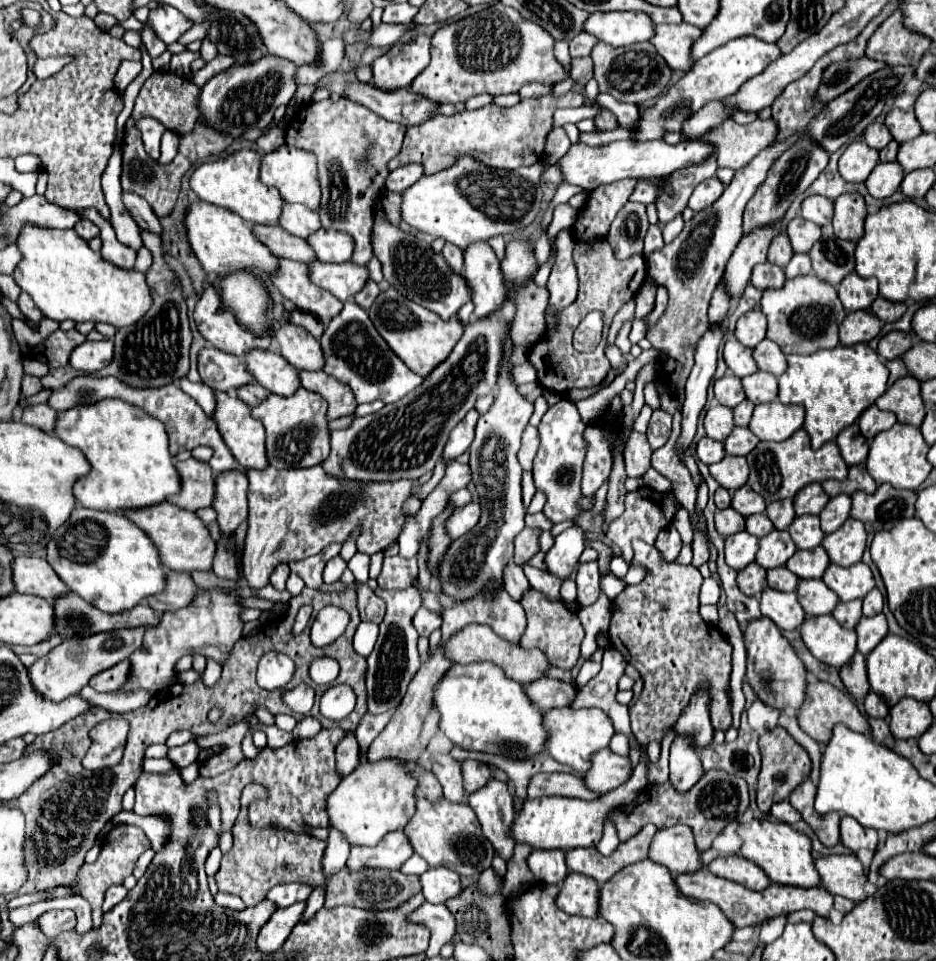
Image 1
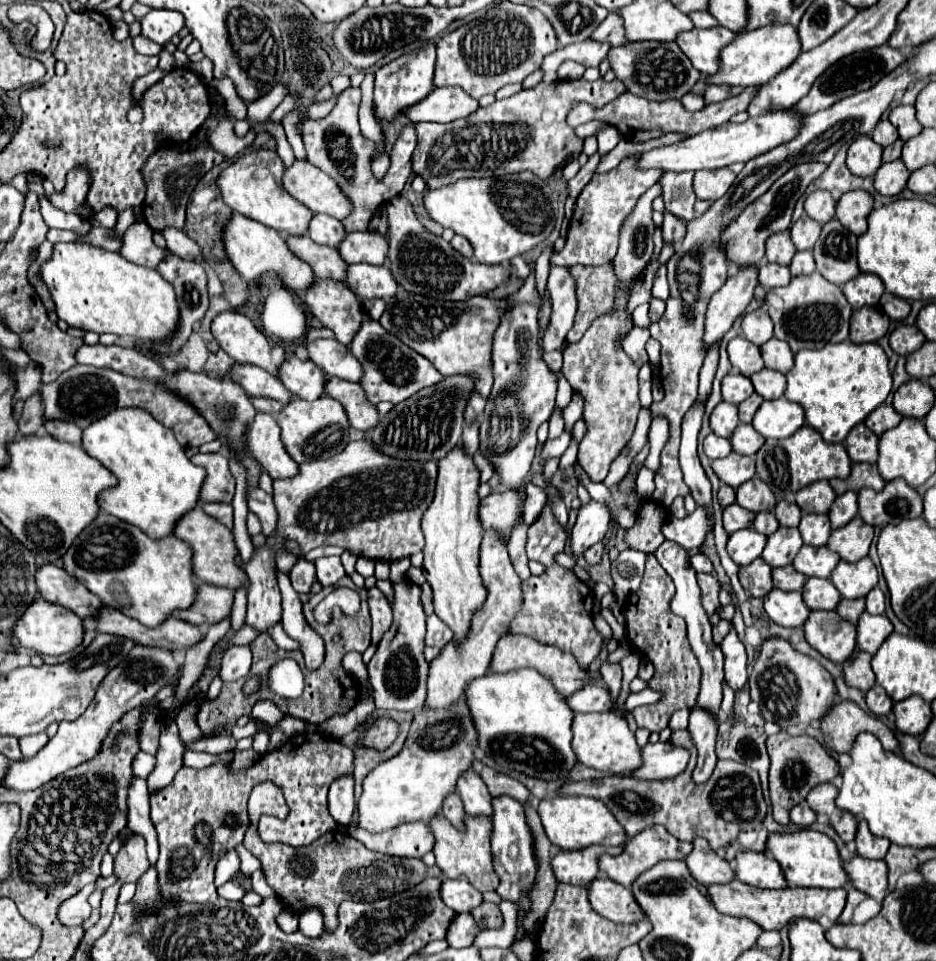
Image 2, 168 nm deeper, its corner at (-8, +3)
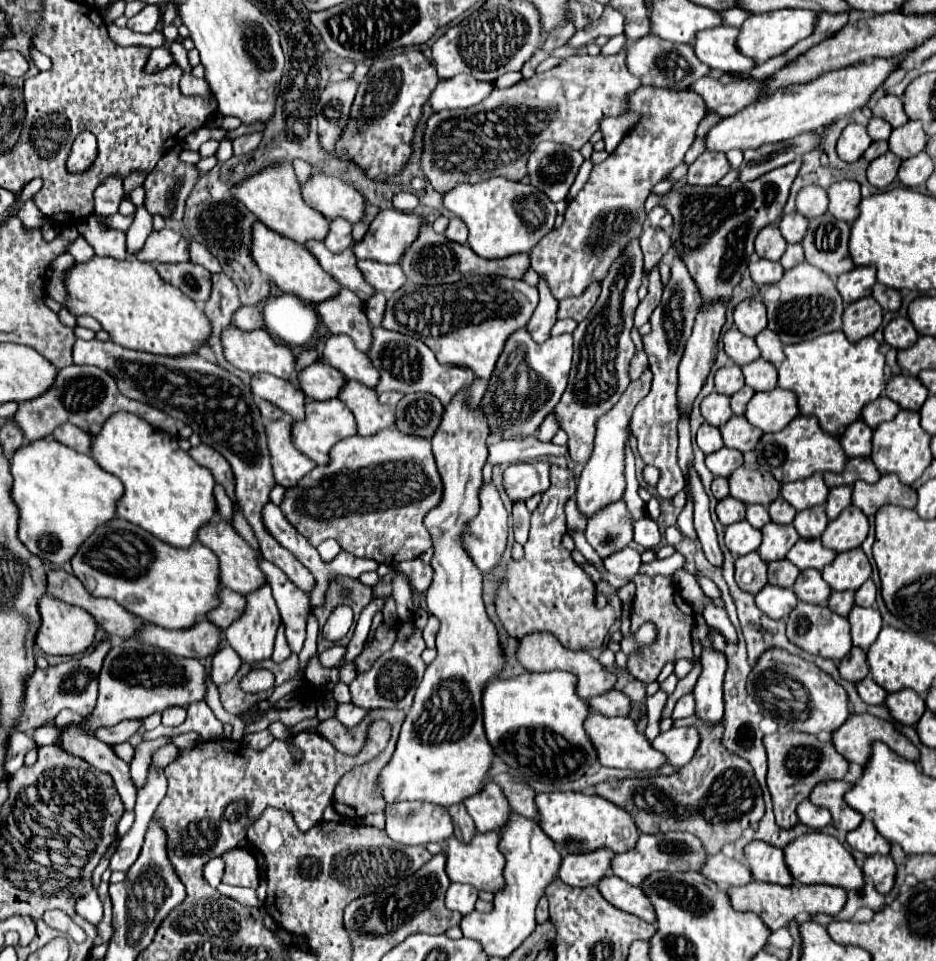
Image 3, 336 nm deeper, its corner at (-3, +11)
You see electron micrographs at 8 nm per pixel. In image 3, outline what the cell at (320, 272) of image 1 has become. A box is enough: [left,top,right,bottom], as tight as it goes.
[358,260,406,294]

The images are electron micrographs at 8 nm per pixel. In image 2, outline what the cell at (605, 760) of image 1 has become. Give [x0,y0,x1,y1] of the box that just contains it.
[629,742,689,780]

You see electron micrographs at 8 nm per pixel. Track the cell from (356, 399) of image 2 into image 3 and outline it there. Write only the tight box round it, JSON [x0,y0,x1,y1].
[340,382,396,436]

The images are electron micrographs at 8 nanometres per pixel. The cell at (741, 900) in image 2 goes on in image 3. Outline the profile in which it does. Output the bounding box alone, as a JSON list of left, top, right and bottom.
[728,882,846,930]

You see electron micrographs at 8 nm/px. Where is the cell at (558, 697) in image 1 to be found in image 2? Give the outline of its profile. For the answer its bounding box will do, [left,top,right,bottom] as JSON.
[565,684,611,712]

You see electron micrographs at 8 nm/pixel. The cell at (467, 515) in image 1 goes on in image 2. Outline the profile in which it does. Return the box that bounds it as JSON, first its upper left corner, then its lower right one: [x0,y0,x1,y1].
[479,490,525,530]

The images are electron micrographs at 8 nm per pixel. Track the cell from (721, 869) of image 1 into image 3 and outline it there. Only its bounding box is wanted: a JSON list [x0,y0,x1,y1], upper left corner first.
[744,840,794,886]

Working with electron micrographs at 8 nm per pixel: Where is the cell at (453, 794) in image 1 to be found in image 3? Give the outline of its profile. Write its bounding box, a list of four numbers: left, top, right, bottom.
[464,782,510,834]

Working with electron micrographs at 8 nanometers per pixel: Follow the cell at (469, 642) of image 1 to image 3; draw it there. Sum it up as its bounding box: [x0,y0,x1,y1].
[518,632,618,700]

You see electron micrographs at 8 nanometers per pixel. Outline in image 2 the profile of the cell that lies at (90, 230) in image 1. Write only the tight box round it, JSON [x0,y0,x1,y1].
[91,208,117,228]

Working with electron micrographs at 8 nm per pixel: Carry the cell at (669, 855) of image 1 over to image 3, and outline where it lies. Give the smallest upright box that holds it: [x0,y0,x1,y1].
[702,852,752,888]

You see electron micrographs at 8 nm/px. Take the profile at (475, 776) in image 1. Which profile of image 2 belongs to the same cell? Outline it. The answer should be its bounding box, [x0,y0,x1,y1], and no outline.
[481,766,529,804]

